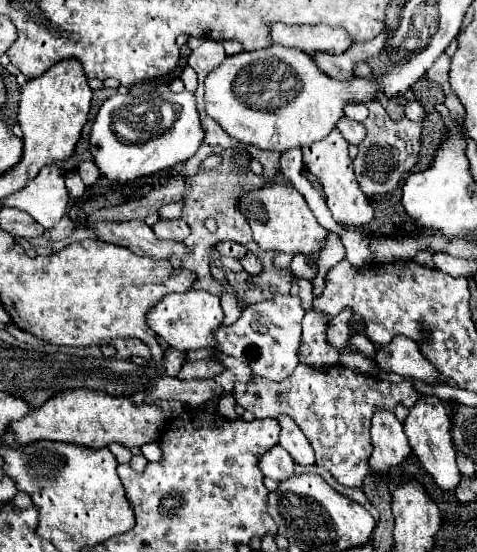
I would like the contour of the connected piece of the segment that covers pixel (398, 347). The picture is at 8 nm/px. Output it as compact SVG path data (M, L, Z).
M397 336L387 346L381 346L375 362L385 372L399 372L401 376L411 376L425 384L439 382L439 374L433 364L421 354L419 344L407 336Z

